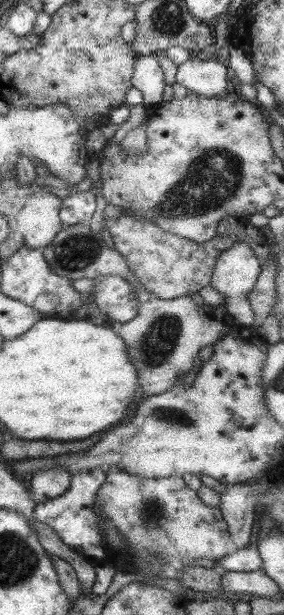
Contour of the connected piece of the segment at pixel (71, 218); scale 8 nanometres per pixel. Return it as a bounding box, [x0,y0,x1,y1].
[59,191,96,224]

